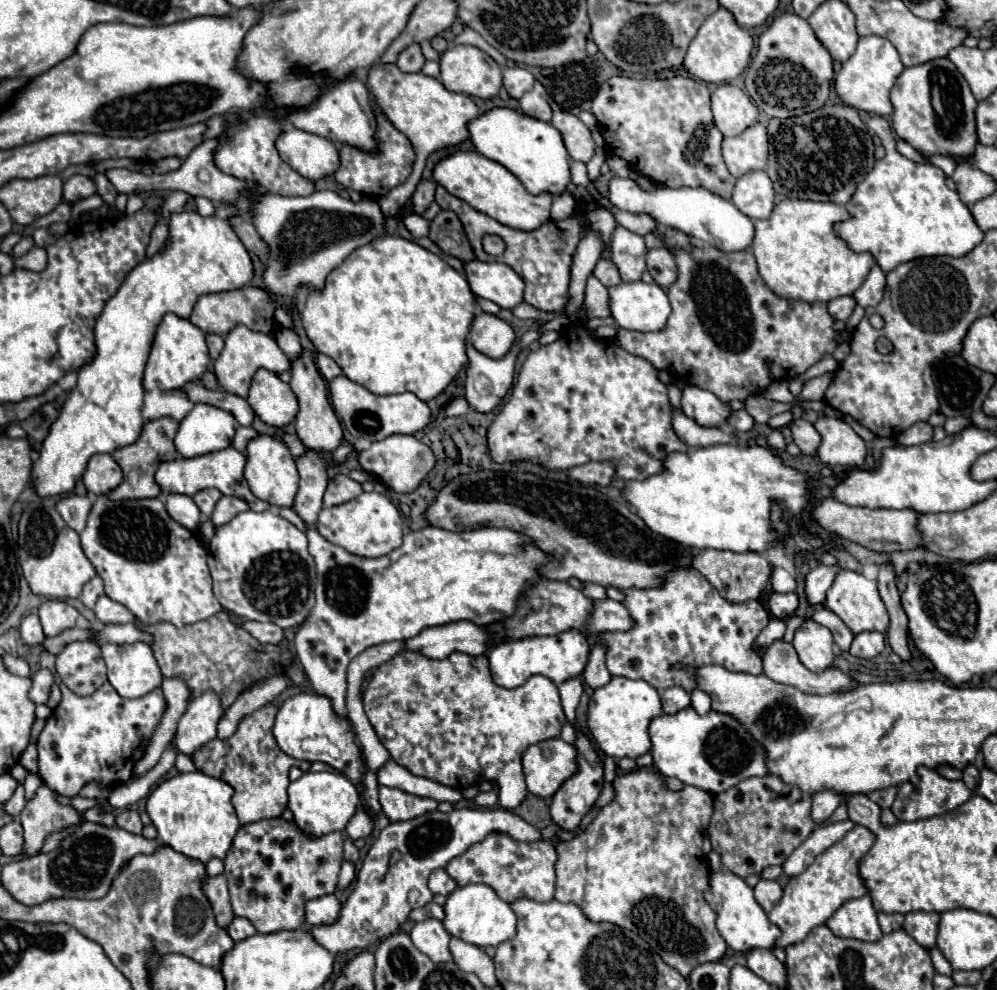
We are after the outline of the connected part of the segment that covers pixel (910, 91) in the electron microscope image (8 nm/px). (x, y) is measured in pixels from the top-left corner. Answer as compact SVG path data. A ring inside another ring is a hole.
M936 58L926 64L906 68L904 74L900 74L896 80L890 98L894 104L892 128L896 130L898 138L906 140L920 154L940 154L958 160L966 160L974 154L978 144L974 110L978 102L972 96L964 76L948 58Z

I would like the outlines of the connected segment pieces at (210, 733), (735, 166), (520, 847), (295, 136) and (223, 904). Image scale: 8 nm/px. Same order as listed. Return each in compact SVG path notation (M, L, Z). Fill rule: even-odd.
M208 690L196 698L192 698L184 718L180 718L180 726L176 730L176 748L182 754L192 754L192 750L198 750L204 746L204 742L210 742L216 738L218 722L224 716L226 708L222 706L222 698Z
M756 124L734 138L724 138L722 156L734 178L740 178L750 170L764 170L768 160L766 126Z
M492 832L482 842L470 846L464 854L450 860L446 872L456 880L458 886L482 882L490 886L504 902L530 898L536 902L550 902L554 898L556 884L556 848L552 842L518 842L508 834Z
M284 130L276 138L276 150L290 168L310 180L334 174L336 166L340 166L336 146L328 138L304 130Z
M222 874L220 876L206 876L202 880L202 892L206 894L206 898L212 904L216 924L222 928L228 928L228 924L234 920L234 912L230 908L230 900L228 900L226 878Z

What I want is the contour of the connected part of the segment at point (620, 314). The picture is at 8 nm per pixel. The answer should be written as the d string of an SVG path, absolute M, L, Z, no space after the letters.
M620 282L608 288L610 312L620 328L656 332L664 328L670 314L670 302L666 292L656 284Z

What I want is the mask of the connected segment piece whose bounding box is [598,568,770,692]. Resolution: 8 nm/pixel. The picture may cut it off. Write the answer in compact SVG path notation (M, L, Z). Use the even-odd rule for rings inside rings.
M696 568L680 570L680 574L676 574L676 578L668 578L668 586L662 586L660 590L626 590L624 606L630 610L636 626L628 632L604 632L598 640L608 646L606 664L614 676L642 678L658 692L664 692L670 686L682 686L684 690L692 692L696 688L692 672L704 664L718 664L730 672L762 674L762 662L760 656L752 650L752 642L770 622L768 612L756 600L746 604L728 604ZM672 664L684 664L686 668L672 670Z

